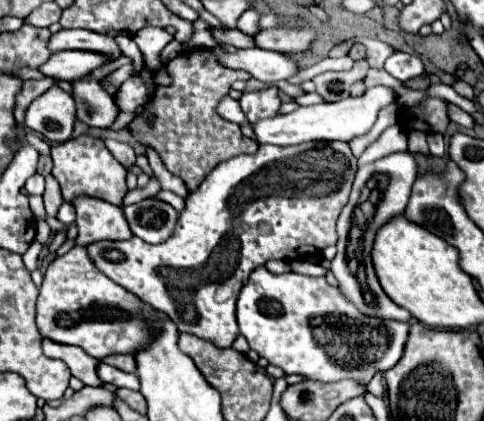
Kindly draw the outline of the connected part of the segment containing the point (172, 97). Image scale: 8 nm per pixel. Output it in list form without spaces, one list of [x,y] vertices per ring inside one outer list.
[[[219,45],[215,49],[191,49],[183,51],[175,59],[167,61],[167,73],[171,77],[171,85],[157,85],[153,113],[155,123],[149,127],[143,117],[131,121],[129,129],[137,131],[141,141],[151,145],[167,165],[173,175],[179,175],[189,191],[195,191],[201,185],[201,179],[217,167],[217,163],[227,161],[239,153],[241,129],[237,123],[225,121],[217,113],[217,105],[223,97],[229,95],[233,81],[251,79],[247,71],[233,71],[225,67],[217,55],[223,55],[225,49]]]

